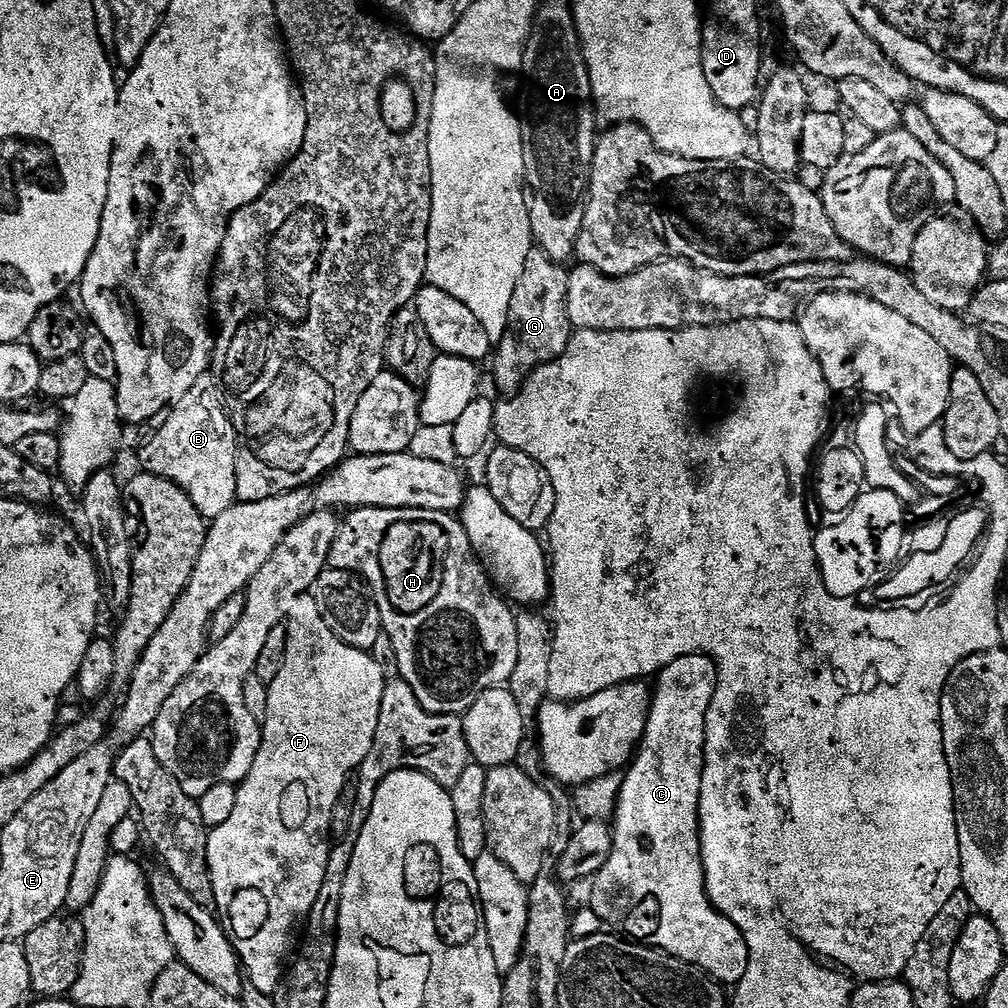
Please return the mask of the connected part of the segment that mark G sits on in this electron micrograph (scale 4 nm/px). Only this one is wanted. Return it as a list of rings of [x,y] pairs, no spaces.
[[[534,250],[526,254],[518,286],[514,286],[514,298],[510,298],[508,328],[495,345],[490,360],[492,380],[498,391],[508,392],[504,394],[521,391],[525,380],[537,368],[557,360],[568,348],[568,342],[574,335],[566,310],[568,274],[569,269],[563,263],[550,259],[544,252]]]

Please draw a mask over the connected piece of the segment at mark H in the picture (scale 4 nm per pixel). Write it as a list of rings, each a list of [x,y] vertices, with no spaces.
[[[402,522],[390,526],[379,548],[379,562],[386,577],[387,596],[397,612],[421,612],[438,596],[448,548],[446,528],[434,522]]]

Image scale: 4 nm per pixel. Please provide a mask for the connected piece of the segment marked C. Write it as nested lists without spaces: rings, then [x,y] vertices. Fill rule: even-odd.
[[[703,654],[683,656],[674,662],[670,662],[670,666],[660,669],[655,680],[656,684],[654,683],[652,688],[652,705],[646,722],[644,737],[640,740],[640,747],[636,749],[636,755],[632,757],[626,771],[623,773],[624,781],[620,787],[620,797],[616,803],[616,814],[612,824],[610,858],[606,862],[606,866],[602,866],[602,870],[598,870],[591,881],[591,884],[593,884],[590,906],[594,910],[594,914],[598,914],[601,925],[607,926],[613,933],[638,944],[647,944],[650,948],[659,948],[667,956],[673,956],[687,964],[693,964],[693,966],[701,968],[707,976],[711,976],[713,980],[721,985],[735,986],[740,983],[741,978],[746,974],[746,966],[748,965],[746,938],[742,938],[738,926],[734,926],[734,922],[730,922],[730,918],[722,915],[710,902],[708,891],[704,885],[704,863],[700,853],[700,791],[704,781],[706,722],[708,721],[708,711],[712,705],[712,699],[716,696],[716,663]]]

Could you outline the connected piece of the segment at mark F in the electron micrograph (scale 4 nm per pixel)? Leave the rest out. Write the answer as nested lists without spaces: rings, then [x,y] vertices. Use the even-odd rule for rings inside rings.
[[[311,594],[300,596],[298,602],[294,602],[286,623],[288,626],[286,662],[282,666],[278,678],[274,678],[274,682],[268,686],[266,718],[262,722],[260,749],[254,758],[254,766],[247,778],[236,789],[238,806],[234,806],[234,811],[230,814],[228,821],[222,822],[222,826],[211,829],[208,833],[208,865],[210,866],[210,878],[214,890],[215,911],[222,917],[228,939],[231,940],[236,955],[240,958],[243,971],[246,973],[247,983],[252,984],[254,990],[262,990],[262,994],[271,997],[275,997],[276,991],[280,989],[280,984],[284,980],[286,965],[293,955],[294,945],[298,940],[298,929],[307,921],[314,902],[318,902],[318,890],[322,890],[322,878],[326,878],[326,866],[330,851],[328,835],[332,832],[332,815],[336,812],[336,803],[338,805],[341,803],[344,786],[349,783],[351,777],[348,775],[351,772],[353,775],[359,769],[366,754],[370,754],[370,746],[374,746],[374,734],[378,730],[378,714],[382,706],[382,694],[386,683],[382,670],[378,666],[378,662],[374,662],[372,655],[357,648],[346,646],[346,642],[339,640],[330,630],[330,626],[326,626],[322,614],[318,610],[318,602],[314,602]]]

